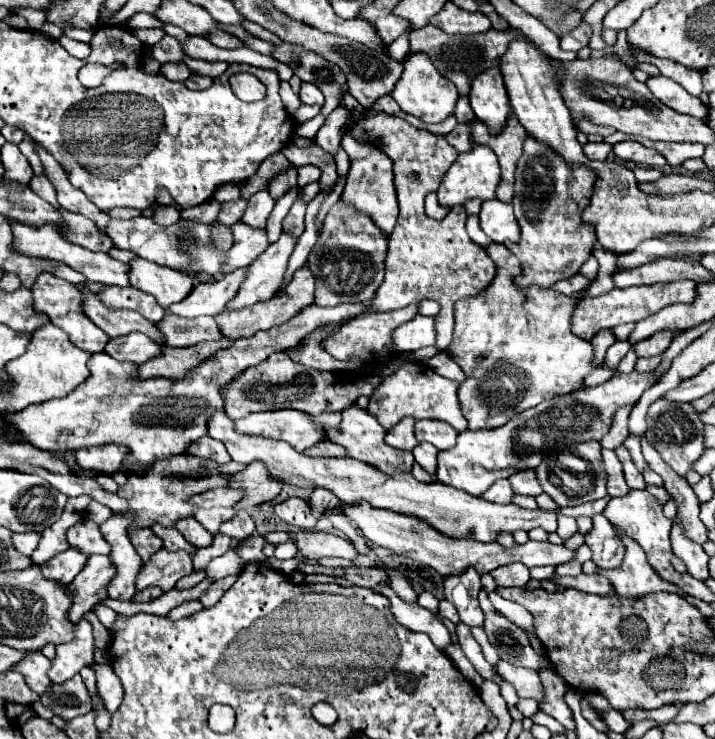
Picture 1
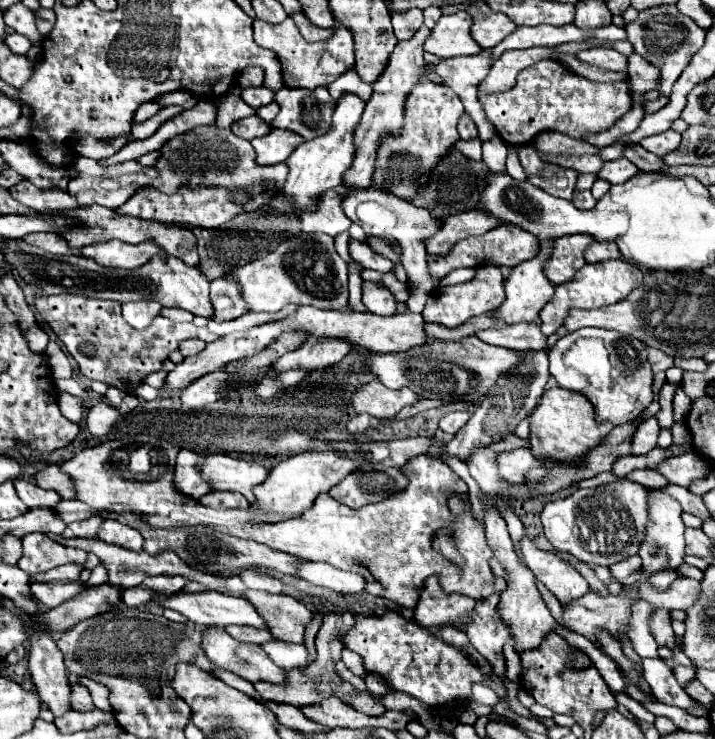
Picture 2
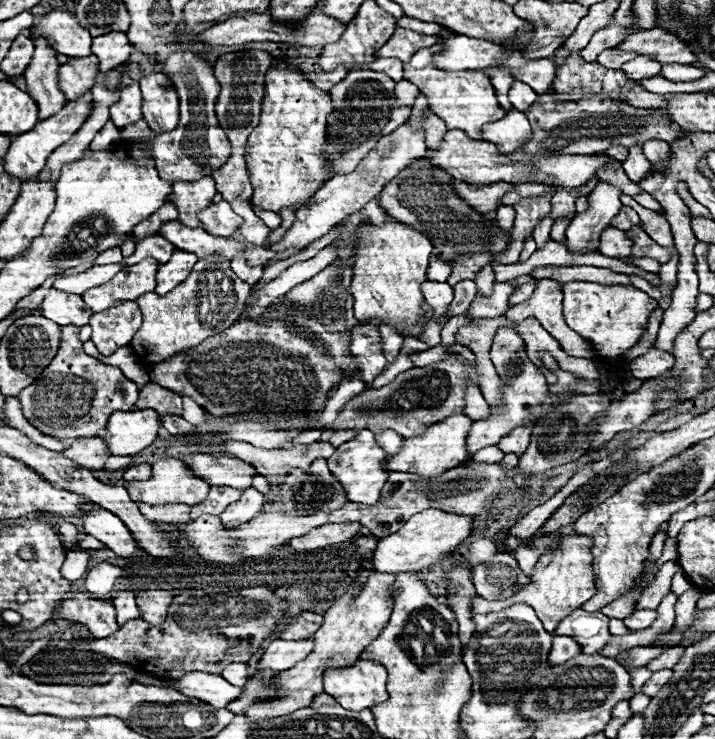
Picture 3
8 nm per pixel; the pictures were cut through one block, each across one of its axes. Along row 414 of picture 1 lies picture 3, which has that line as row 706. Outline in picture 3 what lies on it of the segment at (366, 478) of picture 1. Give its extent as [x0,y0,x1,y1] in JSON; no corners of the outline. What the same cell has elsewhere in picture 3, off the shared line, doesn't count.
[174,672,242,708]

